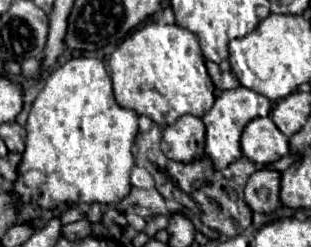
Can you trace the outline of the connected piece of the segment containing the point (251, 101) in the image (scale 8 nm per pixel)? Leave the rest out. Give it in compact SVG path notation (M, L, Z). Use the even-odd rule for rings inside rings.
M238 86L234 90L226 90L222 92L212 110L204 114L204 124L206 124L206 144L204 144L204 152L210 156L212 166L214 168L226 168L232 162L236 162L238 158L242 158L242 148L240 148L240 134L244 130L244 126L254 120L254 118L268 116L272 108L272 102L268 98L264 98L262 94L256 94L244 86Z

